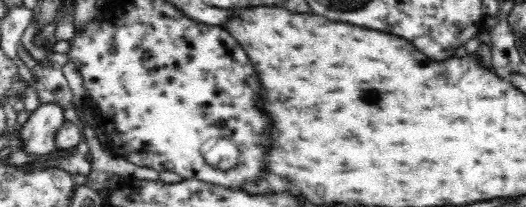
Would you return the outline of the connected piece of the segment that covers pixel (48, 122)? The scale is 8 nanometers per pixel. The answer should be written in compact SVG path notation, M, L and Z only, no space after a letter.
M42 104L34 110L28 122L20 128L18 144L20 152L32 158L48 158L58 152L56 134L66 122L64 110L56 104Z

